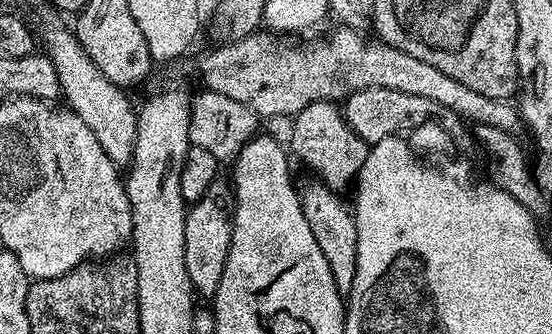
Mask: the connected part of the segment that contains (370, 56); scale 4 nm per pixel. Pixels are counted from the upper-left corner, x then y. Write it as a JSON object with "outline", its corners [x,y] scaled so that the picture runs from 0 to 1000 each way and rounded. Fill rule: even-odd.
{"outline":[[[611,78],[605,96],[592,99],[583,120],[545,120],[553,114],[525,114],[516,102],[489,102],[486,93],[467,90],[458,96],[453,108],[442,108],[437,120],[418,120],[402,129],[399,138],[386,138],[393,144],[382,147],[373,168],[359,174],[357,216],[371,237],[370,260],[377,266],[377,272],[388,275],[389,281],[406,281],[411,293],[426,293],[426,305],[440,305],[440,317],[447,317],[473,353],[480,353],[480,347],[518,347],[518,353],[529,353],[540,347],[563,305],[578,305],[580,299],[601,299],[611,305],[620,293],[632,290],[639,275],[672,269],[674,260],[692,260],[696,266],[726,269],[732,278],[755,281],[761,290],[786,296],[788,305],[795,305],[813,329],[821,329],[824,341],[835,347],[841,362],[857,371],[888,371],[904,389],[918,389],[920,395],[929,395],[931,386],[938,380],[940,323],[928,296],[906,299],[904,293],[882,293],[882,281],[868,281],[864,272],[853,269],[853,257],[839,257],[839,246],[824,246],[824,234],[810,234],[810,222],[803,222],[803,210],[788,210],[788,198],[781,198],[775,186],[766,186],[759,174],[752,174],[746,162],[737,162],[721,144],[710,144],[705,132],[692,132],[688,126],[678,126],[678,132],[674,132],[672,123],[659,120],[654,108],[659,105],[656,105],[649,87],[627,84],[623,78]]]}

